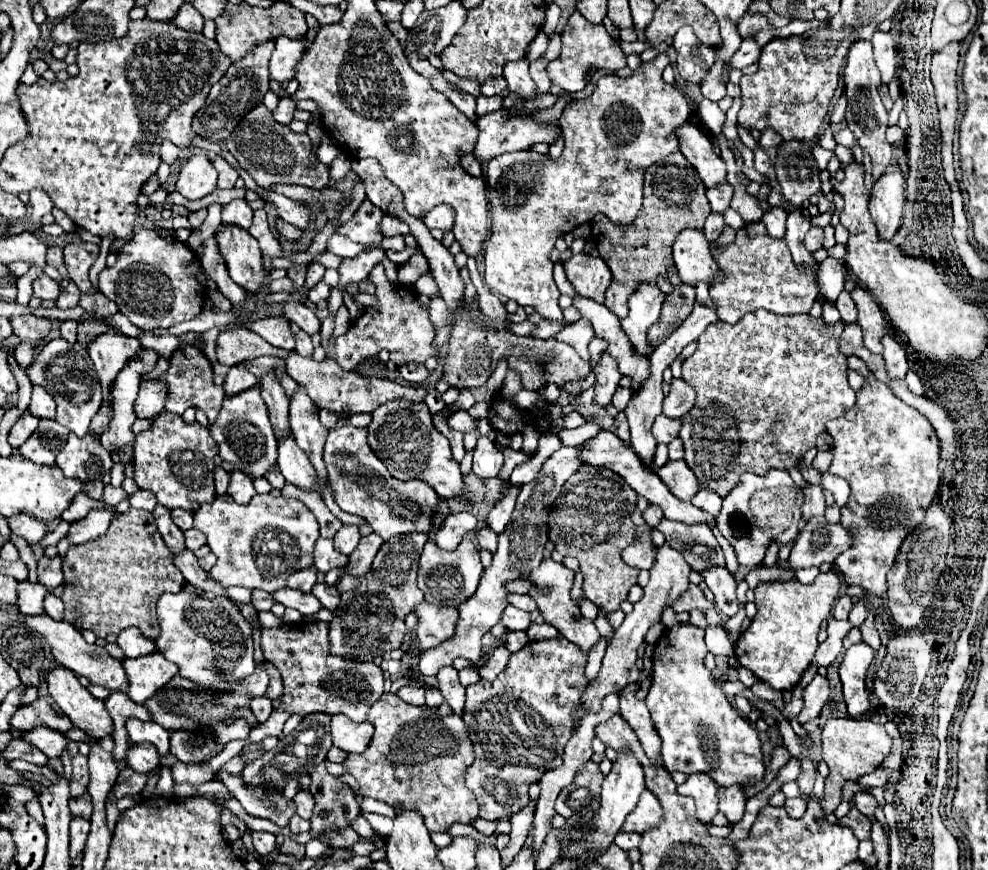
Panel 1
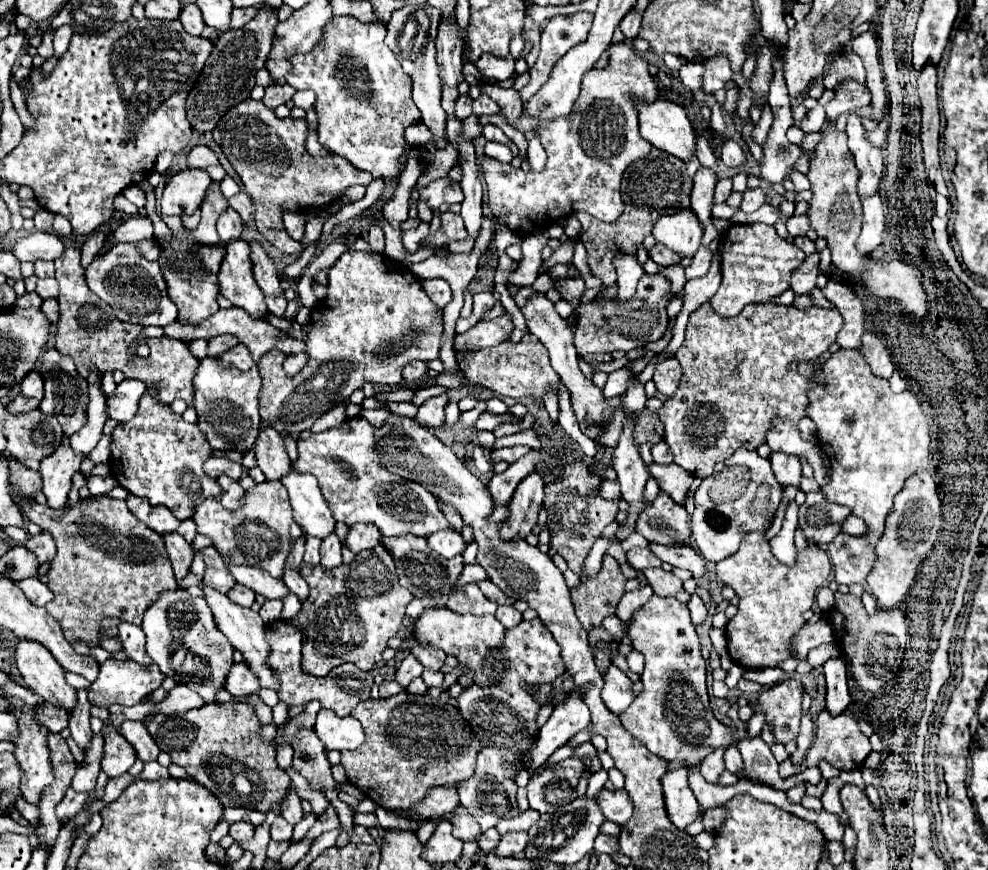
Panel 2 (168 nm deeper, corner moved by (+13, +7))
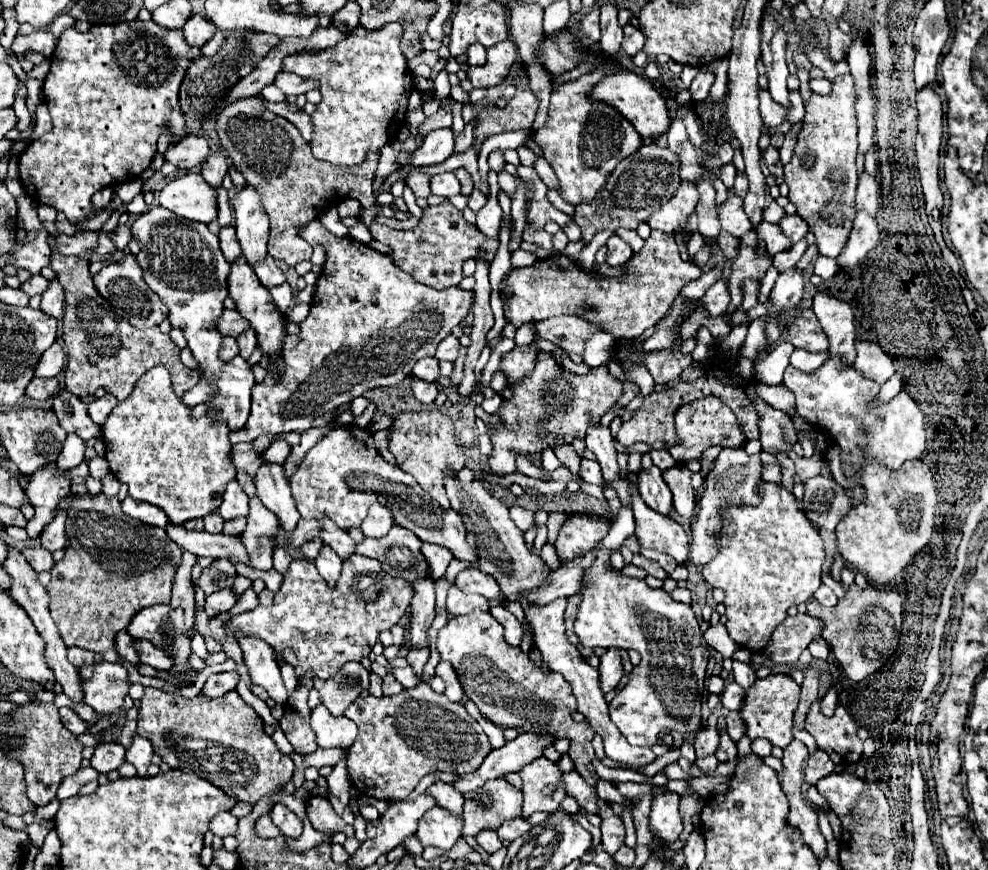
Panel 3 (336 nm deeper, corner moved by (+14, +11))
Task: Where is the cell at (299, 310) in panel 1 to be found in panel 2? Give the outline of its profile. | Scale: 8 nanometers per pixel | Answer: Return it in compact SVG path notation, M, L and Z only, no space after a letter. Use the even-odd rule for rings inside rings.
M250 244L252 248L252 264L254 264L254 278L260 286L260 290L264 292L264 296L280 296L282 288L280 288L280 278L276 272L274 262L270 260L270 256L266 254L266 250L260 244Z

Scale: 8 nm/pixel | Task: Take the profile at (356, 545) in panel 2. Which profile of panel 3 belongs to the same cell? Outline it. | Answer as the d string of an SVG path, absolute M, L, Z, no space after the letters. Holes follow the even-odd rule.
M375 502L371 508L369 508L369 514L367 518L363 520L361 524L361 530L365 532L367 538L381 538L389 532L389 528L393 526L393 514L387 506Z

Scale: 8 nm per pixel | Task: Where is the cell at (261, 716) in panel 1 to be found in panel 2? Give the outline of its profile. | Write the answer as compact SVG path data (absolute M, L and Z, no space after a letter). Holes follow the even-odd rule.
M186 590L162 592L144 614L142 630L146 632L146 652L158 662L160 670L174 678L176 684L186 684L198 692L204 702L214 702L216 694L224 690L226 674L234 664L234 646L214 624L212 612L204 598L192 598Z

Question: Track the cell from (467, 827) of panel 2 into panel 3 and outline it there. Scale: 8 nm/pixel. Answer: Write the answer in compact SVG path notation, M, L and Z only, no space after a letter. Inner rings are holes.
M437 780L437 782L433 782L433 784L427 788L427 794L433 796L435 802L437 802L441 808L445 808L445 810L449 810L449 812L453 812L453 814L461 814L463 794L457 792L451 784L445 784L445 782Z

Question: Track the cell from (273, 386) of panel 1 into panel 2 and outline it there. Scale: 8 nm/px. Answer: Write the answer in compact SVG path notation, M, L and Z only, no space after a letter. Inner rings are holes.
M266 426L260 430L252 450L256 454L258 468L264 472L266 480L280 480L280 476L286 474L292 464L286 454L282 434L272 426Z

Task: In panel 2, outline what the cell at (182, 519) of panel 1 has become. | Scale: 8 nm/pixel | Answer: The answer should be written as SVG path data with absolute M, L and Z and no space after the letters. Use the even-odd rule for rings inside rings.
M128 494L126 504L128 504L130 512L132 512L140 522L144 522L148 528L152 528L152 530L158 532L158 534L174 532L174 530L178 528L178 524L180 524L180 520L178 520L168 508L152 506L148 500L142 500L140 496Z

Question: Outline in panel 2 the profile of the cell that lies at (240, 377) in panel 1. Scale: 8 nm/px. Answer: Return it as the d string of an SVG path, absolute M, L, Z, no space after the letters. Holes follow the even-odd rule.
M236 344L228 352L218 356L218 362L224 368L238 368L238 370L250 370L254 366L254 360L250 358L250 352L244 344Z

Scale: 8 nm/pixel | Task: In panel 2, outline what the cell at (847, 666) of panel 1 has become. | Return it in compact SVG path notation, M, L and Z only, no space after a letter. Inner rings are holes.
M844 656L830 658L824 662L824 674L826 674L826 710L832 716L842 714L850 704L850 692L848 692L848 668Z

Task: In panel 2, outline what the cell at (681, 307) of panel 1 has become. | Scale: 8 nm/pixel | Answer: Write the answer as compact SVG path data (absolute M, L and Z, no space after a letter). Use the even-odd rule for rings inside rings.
M644 274L638 282L638 290L634 294L634 300L630 304L618 304L616 298L606 300L604 306L598 306L594 300L588 304L578 304L568 322L574 326L576 338L576 350L580 356L592 352L614 352L614 350L632 350L632 348L644 348L650 342L656 342L664 336L666 324L668 324L668 302L674 298L672 294L672 282L662 274Z

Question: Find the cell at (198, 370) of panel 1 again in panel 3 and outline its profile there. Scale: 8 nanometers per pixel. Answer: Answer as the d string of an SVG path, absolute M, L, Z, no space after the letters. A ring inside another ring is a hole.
M51 254L51 268L57 272L57 280L65 288L65 314L63 314L63 342L67 352L65 388L75 396L89 396L97 388L105 388L107 394L123 402L135 382L153 366L161 364L171 372L173 390L181 398L199 382L199 374L187 368L179 358L177 344L159 328L137 330L123 316L117 316L109 302L99 296L93 286L89 264L77 256Z

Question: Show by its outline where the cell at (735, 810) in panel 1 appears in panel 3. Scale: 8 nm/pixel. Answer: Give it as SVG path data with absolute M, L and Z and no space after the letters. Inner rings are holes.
M711 714L703 728L693 736L693 746L695 746L695 752L697 752L697 758L705 758L705 756L711 756L715 754L717 750L717 744L719 744L719 732L717 732L717 718Z

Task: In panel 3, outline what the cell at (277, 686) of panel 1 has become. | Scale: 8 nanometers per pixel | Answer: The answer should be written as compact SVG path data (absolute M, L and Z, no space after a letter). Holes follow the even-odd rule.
M223 672L223 674L213 674L207 678L205 686L203 686L203 696L207 698L219 698L227 692L231 692L239 682L239 674L237 672Z

